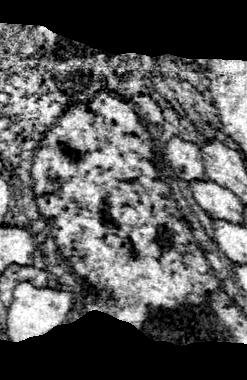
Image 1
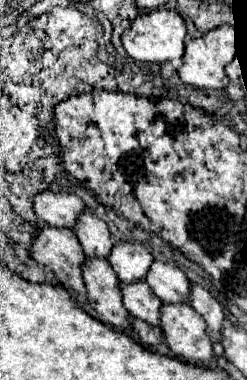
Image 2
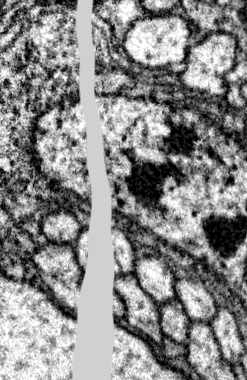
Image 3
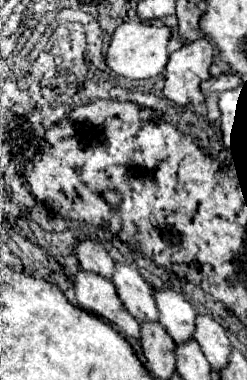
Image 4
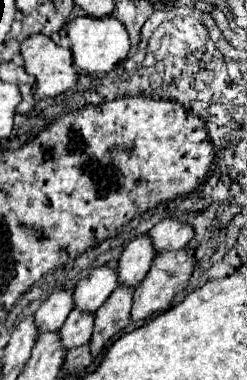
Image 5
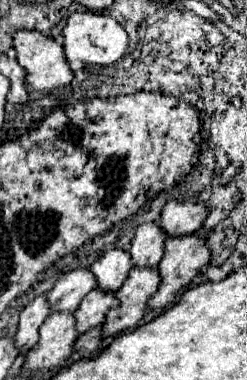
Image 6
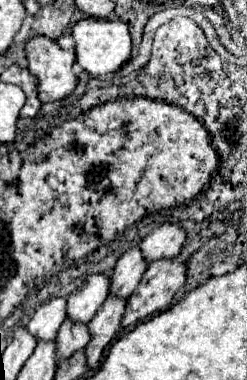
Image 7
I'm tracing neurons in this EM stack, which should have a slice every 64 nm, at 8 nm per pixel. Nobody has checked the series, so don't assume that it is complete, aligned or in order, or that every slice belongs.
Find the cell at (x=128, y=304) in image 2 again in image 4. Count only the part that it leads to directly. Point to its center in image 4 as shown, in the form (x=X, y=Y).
(x=193, y=367)

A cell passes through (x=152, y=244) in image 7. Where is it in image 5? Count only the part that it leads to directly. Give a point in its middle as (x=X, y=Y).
(x=171, y=234)

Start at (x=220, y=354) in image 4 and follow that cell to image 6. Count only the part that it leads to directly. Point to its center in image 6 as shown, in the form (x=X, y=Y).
(x=65, y=296)

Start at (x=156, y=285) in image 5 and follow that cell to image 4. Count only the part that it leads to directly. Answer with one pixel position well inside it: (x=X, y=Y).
(x=94, y=293)

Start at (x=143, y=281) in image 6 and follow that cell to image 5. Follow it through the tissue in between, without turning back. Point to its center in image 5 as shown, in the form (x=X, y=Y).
(x=114, y=315)

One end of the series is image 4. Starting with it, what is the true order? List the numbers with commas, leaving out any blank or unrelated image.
4, 1, 7, 5, 3, 6, 2

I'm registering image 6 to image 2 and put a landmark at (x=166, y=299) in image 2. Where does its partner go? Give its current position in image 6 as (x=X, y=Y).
(x=80, y=299)

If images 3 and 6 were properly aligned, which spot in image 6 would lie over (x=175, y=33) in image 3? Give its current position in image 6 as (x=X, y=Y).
(x=79, y=33)

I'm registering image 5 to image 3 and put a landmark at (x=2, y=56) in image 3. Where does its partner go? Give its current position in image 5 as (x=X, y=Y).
(x=231, y=56)

